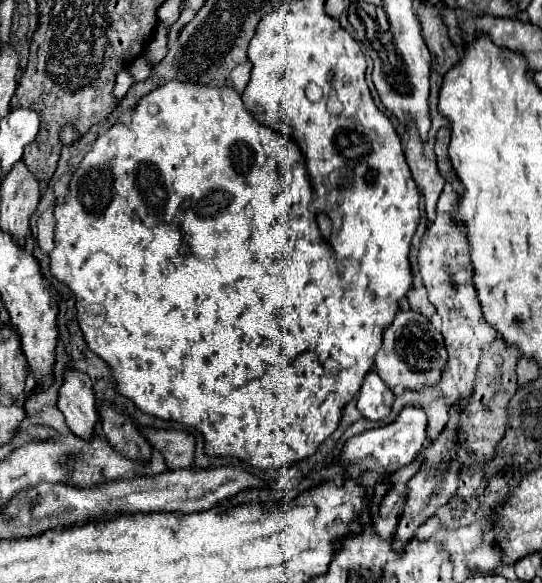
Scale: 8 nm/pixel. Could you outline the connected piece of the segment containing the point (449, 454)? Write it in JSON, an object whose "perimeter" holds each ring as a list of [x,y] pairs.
{"perimeter":[[[454,406],[450,410],[450,422],[448,426],[444,428],[444,432],[430,444],[428,448],[428,458],[426,458],[426,450],[424,450],[424,464],[420,468],[420,472],[408,482],[408,488],[410,488],[410,494],[408,494],[408,500],[406,500],[406,508],[404,508],[404,514],[400,516],[400,522],[398,522],[398,528],[394,532],[394,542],[392,542],[392,548],[394,552],[400,552],[408,540],[412,540],[412,536],[416,534],[418,526],[422,526],[430,516],[434,516],[434,512],[444,506],[456,492],[458,488],[458,480],[460,480],[460,464],[456,460],[456,452],[458,452],[458,446],[456,446],[456,424],[458,424],[458,418],[460,418],[460,410],[458,406]]]}

